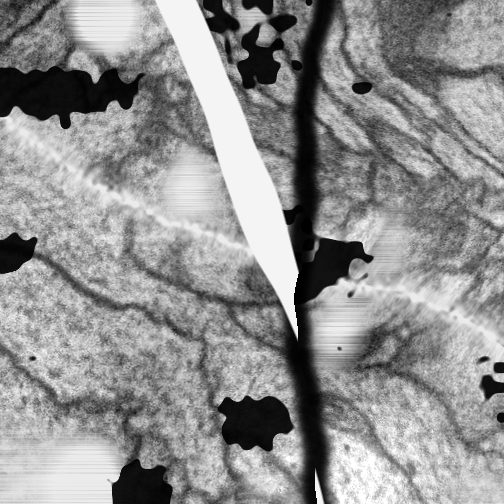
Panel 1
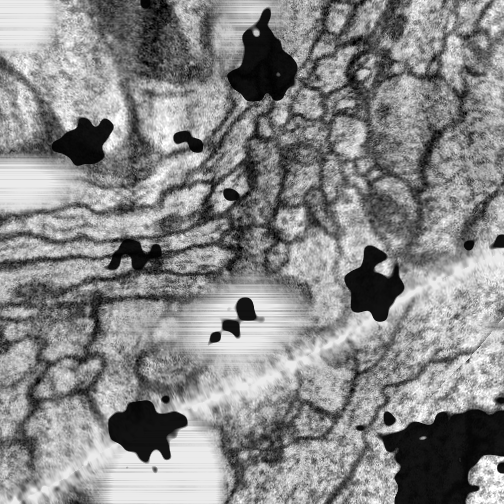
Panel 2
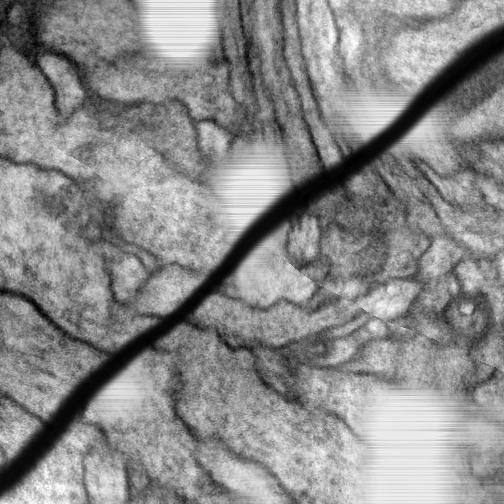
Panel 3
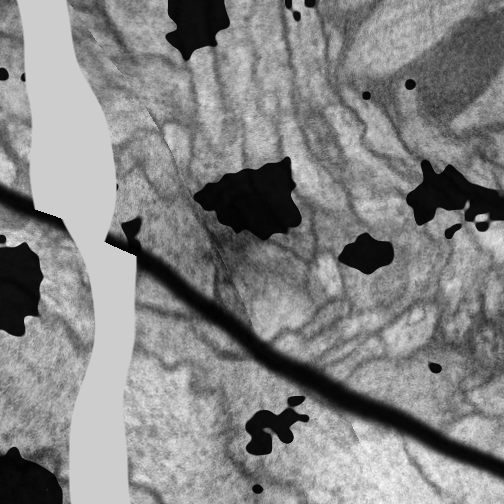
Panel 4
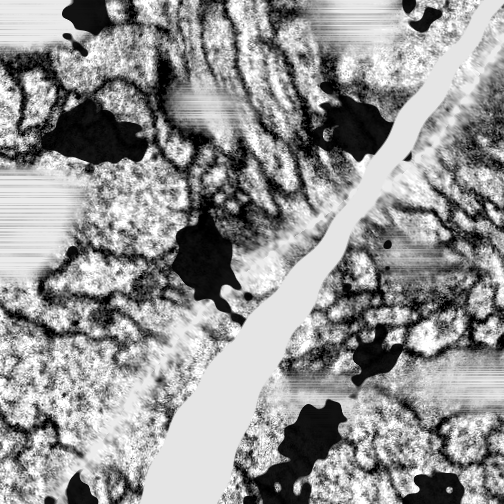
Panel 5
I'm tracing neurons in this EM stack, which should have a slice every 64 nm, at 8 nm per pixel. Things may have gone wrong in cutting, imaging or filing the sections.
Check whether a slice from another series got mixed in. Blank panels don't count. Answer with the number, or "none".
none

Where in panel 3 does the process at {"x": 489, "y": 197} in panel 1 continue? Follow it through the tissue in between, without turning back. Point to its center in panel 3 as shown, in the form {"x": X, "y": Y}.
{"x": 422, "y": 216}

